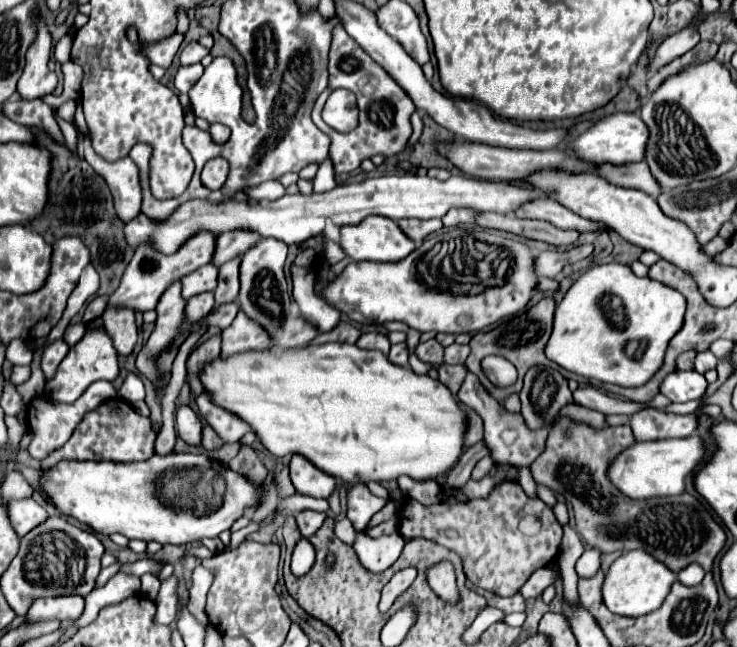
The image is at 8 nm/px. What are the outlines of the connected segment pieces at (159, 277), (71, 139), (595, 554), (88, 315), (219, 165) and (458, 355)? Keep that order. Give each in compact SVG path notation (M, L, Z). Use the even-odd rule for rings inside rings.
M199 235L199 237L191 239L191 243L185 243L179 251L175 251L175 255L155 255L155 251L151 251L151 247L139 247L139 251L135 251L131 263L125 269L119 289L109 297L109 303L123 305L123 307L127 305L127 307L133 307L139 311L155 309L157 301L167 291L167 287L171 287L181 277L193 273L195 269L199 269L211 261L211 251L213 251L215 239L217 239L215 235Z
M53 109L55 119L63 133L67 147L73 152L77 153L77 133L72 124L67 123L61 119L57 114L57 109Z
M587 549L581 557L579 557L579 561L577 561L577 573L579 573L579 577L589 577L589 575L595 575L597 571L599 571L599 551L595 551L595 549Z
M95 297L95 299L87 305L87 309L85 309L85 313L83 313L83 325L91 323L93 319L99 319L105 305L107 305L107 299L105 299L105 297Z
M213 159L203 169L203 183L209 189L219 189L225 183L225 179L227 179L227 171L229 171L229 167L227 167L225 159Z
M453 343L453 345L449 345L445 349L445 363L449 363L449 365L463 365L467 355L469 355L469 345Z

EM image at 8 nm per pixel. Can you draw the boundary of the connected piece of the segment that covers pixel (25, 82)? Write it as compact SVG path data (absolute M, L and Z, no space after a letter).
M39 19L39 33L35 43L27 51L27 65L17 83L17 93L23 101L41 99L55 91L57 75L49 73L47 63L51 57L51 35L43 19Z

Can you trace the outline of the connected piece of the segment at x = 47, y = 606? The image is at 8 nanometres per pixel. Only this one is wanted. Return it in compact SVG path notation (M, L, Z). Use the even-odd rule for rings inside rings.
M67 595L67 597L41 597L35 599L35 603L29 607L23 625L37 623L37 621L75 621L81 617L85 609L85 599L79 595Z

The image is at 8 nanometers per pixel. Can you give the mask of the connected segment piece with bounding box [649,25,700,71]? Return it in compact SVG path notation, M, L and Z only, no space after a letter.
M689 25L689 27L685 27L685 29L677 31L677 33L673 33L671 37L667 37L667 39L657 47L657 53L655 53L655 57L651 59L651 67L649 67L649 69L653 71L655 67L661 67L663 63L669 63L671 59L687 53L687 51L689 51L691 47L695 47L695 43L699 43L699 41L699 31L697 31L693 25Z

